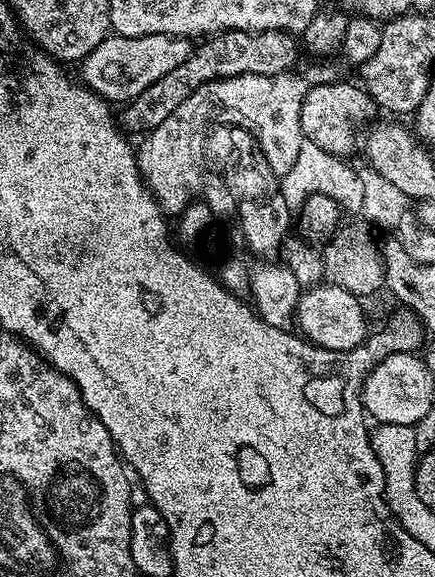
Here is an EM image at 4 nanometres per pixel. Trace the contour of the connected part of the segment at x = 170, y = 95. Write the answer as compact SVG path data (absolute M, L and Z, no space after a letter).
M227 30L220 34L206 37L200 43L201 47L196 47L195 52L190 53L187 60L183 60L183 64L179 64L179 68L167 72L167 76L163 76L163 80L155 80L155 84L151 84L151 88L147 88L147 92L143 92L134 98L132 102L124 107L125 110L119 114L119 122L122 127L130 135L138 134L144 136L149 131L162 124L179 104L183 103L200 85L207 84L209 81L223 80L225 77L235 77L240 74L255 73L257 76L273 77L276 74L284 74L292 71L297 62L297 50L299 51L299 42L294 35L286 34L284 30L259 30L250 32L248 30Z

